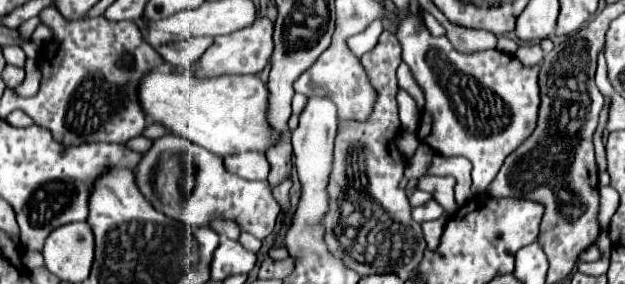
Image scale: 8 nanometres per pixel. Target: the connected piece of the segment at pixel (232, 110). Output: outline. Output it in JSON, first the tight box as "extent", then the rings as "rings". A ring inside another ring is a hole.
{"extent":[139,72,277,156],"rings":[[[149,72],[139,84],[139,104],[149,120],[217,156],[241,150],[263,152],[277,140],[265,120],[267,86],[253,74],[197,78],[193,72]]]}

